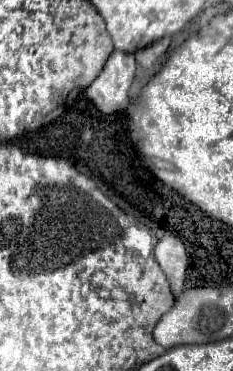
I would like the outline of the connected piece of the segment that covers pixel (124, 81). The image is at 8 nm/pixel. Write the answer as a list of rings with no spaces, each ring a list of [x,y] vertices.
[[[113,52],[101,70],[101,74],[93,80],[93,84],[85,90],[87,98],[101,110],[103,114],[113,114],[129,104],[129,86],[135,74],[135,58],[133,54]]]

